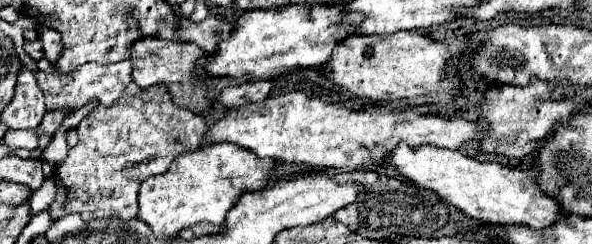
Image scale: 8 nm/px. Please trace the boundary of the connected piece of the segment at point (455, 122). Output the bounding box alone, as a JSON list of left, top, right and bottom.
[205,91,483,171]

